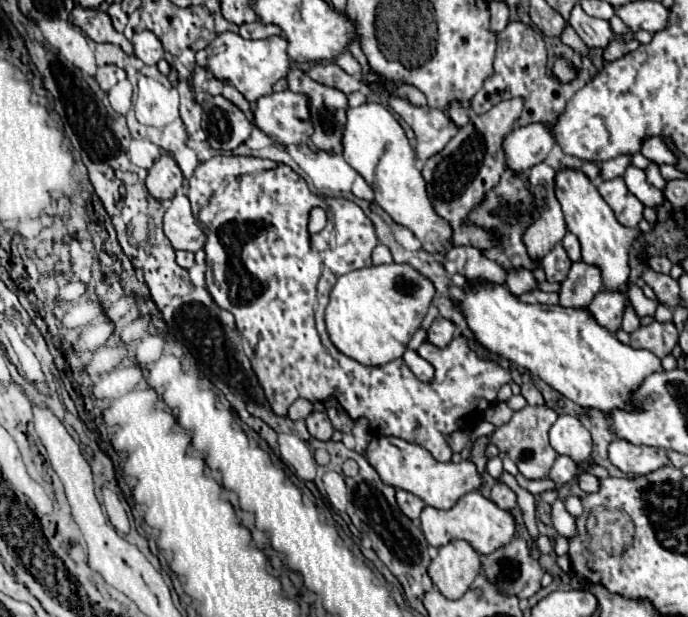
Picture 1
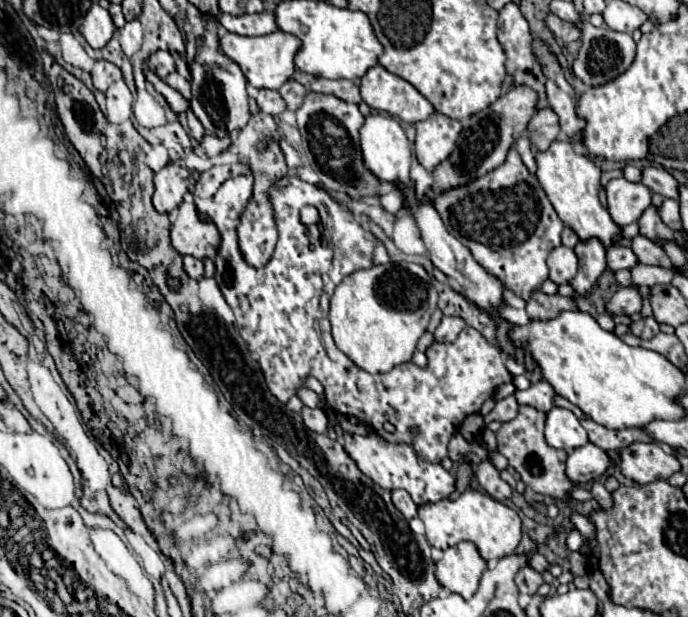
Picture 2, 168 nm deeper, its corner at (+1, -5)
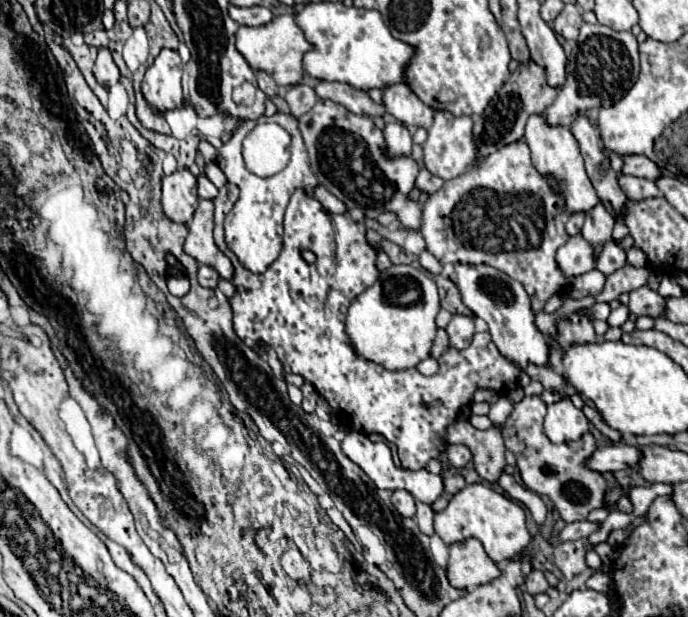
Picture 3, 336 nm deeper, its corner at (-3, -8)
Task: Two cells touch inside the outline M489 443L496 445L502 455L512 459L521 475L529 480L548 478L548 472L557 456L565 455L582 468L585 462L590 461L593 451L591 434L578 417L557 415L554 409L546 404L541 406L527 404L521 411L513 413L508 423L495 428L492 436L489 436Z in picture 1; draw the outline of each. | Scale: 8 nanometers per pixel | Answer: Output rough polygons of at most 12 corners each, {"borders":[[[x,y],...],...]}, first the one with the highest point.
{"borders":[[[527,404],[495,428],[489,443],[526,479],[546,479],[558,416]],[[559,415],[549,443],[580,468],[593,439],[578,417]]]}

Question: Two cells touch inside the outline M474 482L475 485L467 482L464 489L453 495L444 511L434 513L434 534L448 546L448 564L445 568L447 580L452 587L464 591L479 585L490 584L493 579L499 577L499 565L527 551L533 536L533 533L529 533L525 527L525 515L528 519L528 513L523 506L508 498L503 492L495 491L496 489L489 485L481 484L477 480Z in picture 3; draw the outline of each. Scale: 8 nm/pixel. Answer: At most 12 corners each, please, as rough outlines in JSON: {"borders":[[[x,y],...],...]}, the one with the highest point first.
{"borders":[[[467,482],[434,513],[447,546],[475,538],[501,565],[527,551],[523,506]],[[475,538],[448,546],[449,584],[464,591],[500,575]]]}

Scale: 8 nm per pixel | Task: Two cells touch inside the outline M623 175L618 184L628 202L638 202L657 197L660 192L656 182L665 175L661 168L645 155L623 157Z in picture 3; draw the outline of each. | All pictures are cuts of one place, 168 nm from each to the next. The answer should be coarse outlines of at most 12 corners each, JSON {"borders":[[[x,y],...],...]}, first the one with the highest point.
{"borders":[[[645,155],[623,157],[625,175],[657,182],[665,175]],[[623,174],[618,184],[627,203],[656,198],[656,182]]]}

